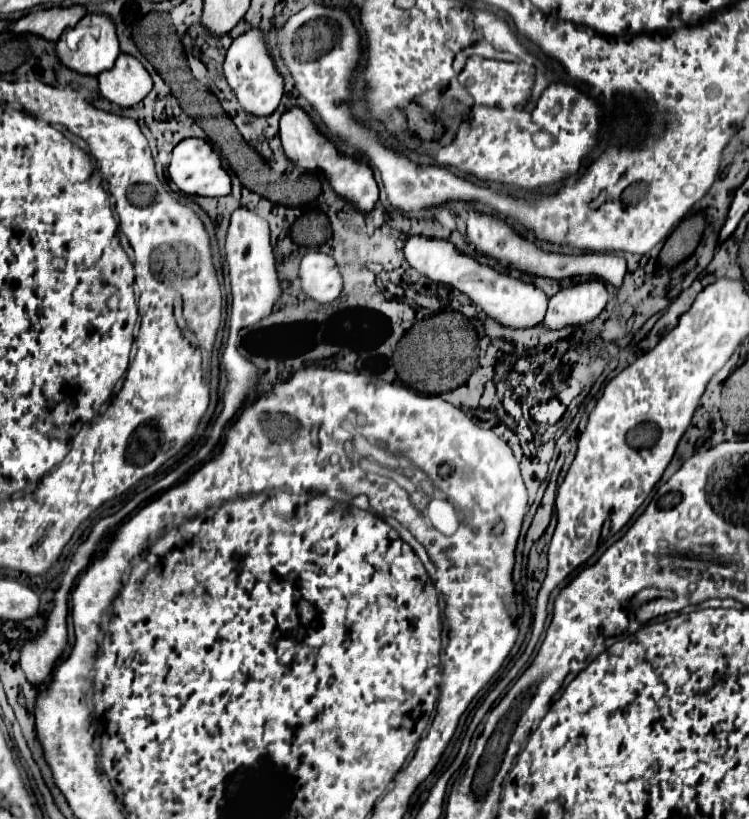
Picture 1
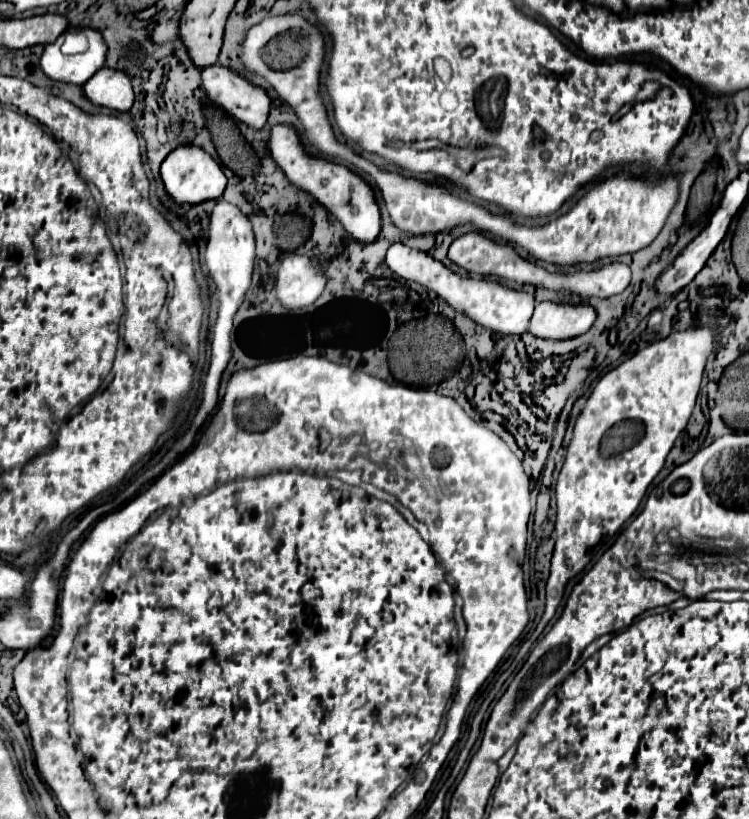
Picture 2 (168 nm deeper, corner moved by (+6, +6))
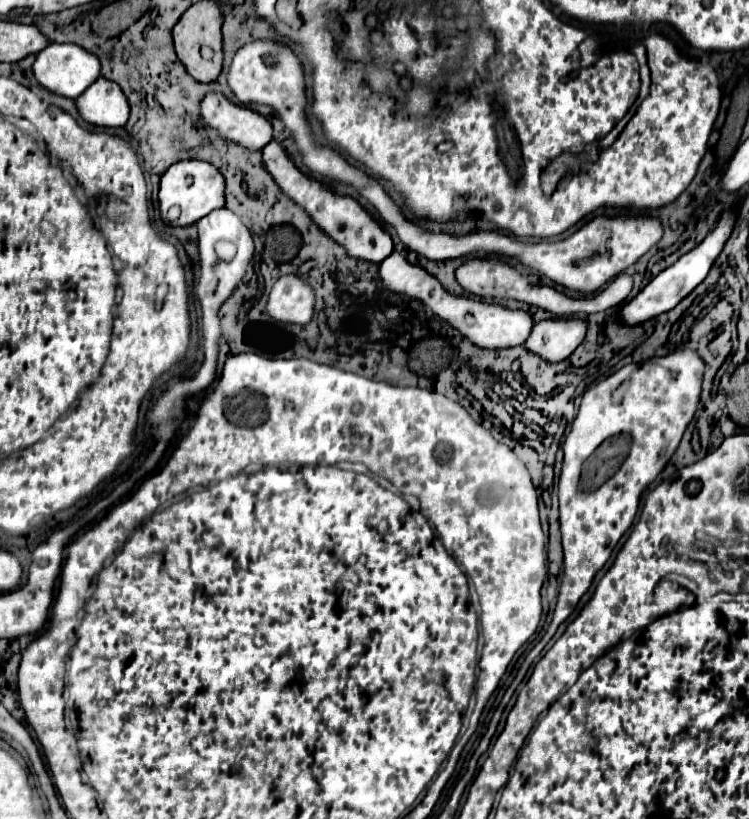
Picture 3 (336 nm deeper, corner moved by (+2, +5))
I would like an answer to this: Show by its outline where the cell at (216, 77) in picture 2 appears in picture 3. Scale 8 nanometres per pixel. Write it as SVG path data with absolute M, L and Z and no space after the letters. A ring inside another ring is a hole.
M211 92L201 102L201 118L223 140L249 150L263 150L271 142L271 124L261 114L231 104L223 94Z

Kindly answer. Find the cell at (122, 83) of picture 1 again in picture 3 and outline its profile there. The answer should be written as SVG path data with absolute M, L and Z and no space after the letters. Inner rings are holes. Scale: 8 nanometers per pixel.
M99 78L75 100L81 118L93 126L121 128L129 118L129 102L119 84Z

